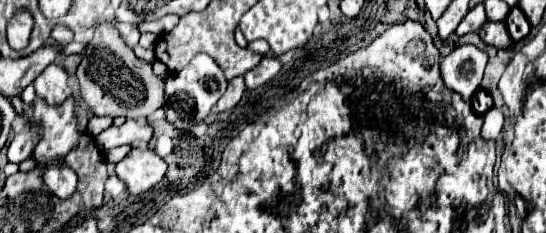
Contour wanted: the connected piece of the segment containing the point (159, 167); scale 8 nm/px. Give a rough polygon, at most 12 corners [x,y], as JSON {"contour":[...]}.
{"contour":[[132,148],[116,164],[130,194],[144,194],[164,178],[154,150]]}

